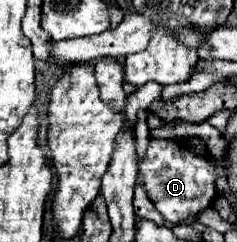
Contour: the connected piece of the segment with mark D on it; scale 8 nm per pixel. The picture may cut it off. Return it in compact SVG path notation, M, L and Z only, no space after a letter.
M151 139L147 157L139 165L139 171L145 177L145 191L147 191L149 199L155 203L157 211L173 225L185 217L197 215L199 211L211 207L211 203L217 195L215 161L211 157L191 155L189 149L179 141Z

